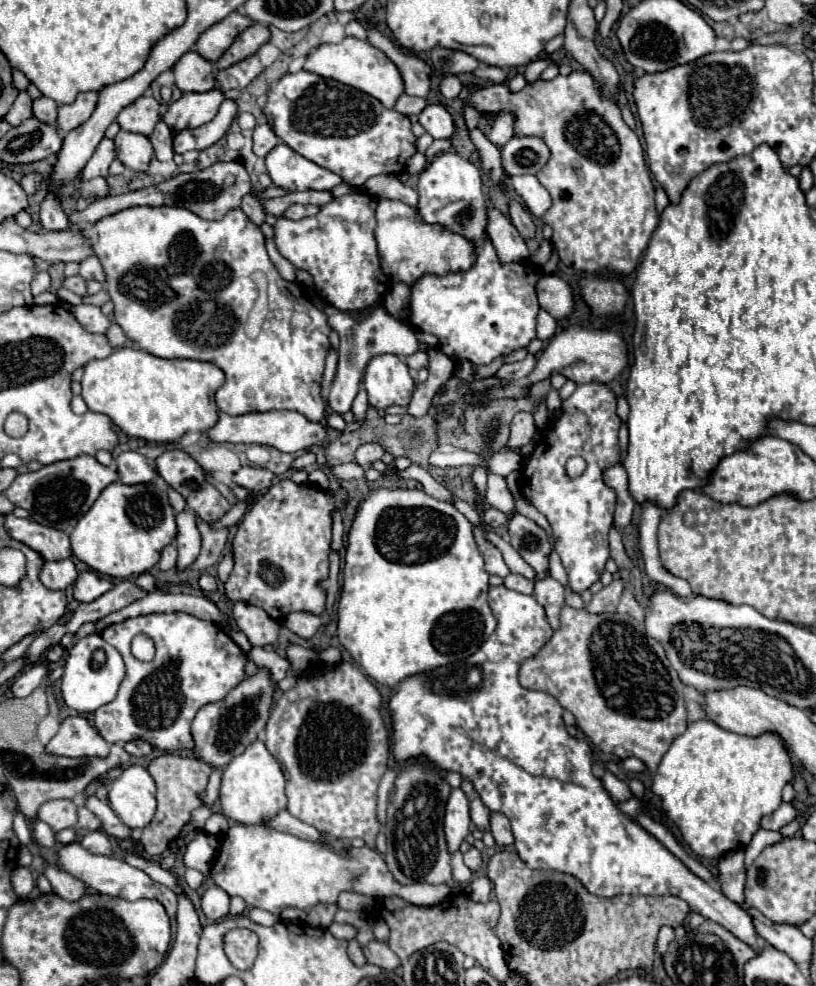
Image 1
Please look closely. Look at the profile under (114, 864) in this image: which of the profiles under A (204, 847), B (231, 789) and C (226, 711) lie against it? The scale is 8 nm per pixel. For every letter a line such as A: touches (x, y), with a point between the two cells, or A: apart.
A: apart
B: apart
C: apart

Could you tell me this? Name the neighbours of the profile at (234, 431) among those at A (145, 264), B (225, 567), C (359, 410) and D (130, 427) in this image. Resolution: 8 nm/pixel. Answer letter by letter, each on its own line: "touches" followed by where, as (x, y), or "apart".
A: touches (274, 410)
B: apart
C: apart
D: touches (214, 423)

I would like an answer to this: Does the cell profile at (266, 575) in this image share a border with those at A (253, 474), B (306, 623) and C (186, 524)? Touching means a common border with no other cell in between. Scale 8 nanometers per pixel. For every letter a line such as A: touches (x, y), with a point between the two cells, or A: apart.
A: touches (266, 489)
B: touches (302, 611)
C: apart

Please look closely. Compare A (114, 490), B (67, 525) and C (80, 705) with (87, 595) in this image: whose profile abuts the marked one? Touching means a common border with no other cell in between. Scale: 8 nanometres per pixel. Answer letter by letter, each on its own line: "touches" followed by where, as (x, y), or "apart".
A: touches (97, 572)
B: apart
C: apart

